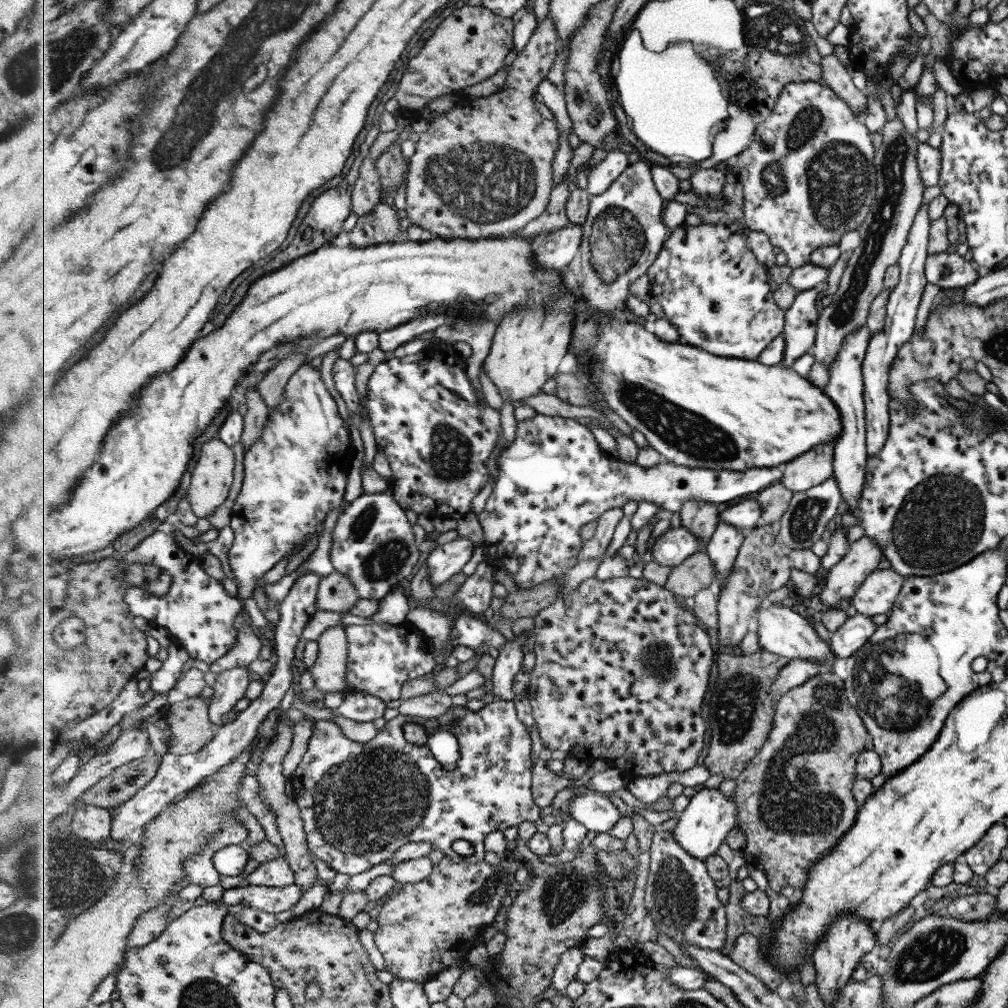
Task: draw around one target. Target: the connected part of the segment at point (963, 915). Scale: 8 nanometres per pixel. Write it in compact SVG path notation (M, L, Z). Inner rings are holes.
M990 891L962 895L953 900L946 910L947 916L958 918L958 920L986 920L996 910L996 894Z

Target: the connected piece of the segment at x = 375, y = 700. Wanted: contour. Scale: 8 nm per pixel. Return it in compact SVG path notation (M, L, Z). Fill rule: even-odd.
M364 691L347 693L344 704L337 709L340 714L358 722L375 722L384 718L388 712L387 702L380 697Z

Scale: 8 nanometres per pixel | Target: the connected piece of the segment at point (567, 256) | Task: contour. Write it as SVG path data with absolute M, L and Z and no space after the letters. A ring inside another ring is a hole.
M580 224L552 231L539 240L534 249L541 270L562 270L580 252L584 228Z

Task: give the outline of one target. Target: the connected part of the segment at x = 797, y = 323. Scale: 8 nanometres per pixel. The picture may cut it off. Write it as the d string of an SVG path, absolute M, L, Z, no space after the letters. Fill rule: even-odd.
M804 290L794 306L787 310L787 328L784 336L788 346L783 363L786 368L792 368L816 345L817 321L820 319L818 313L821 310L816 297L816 290Z

